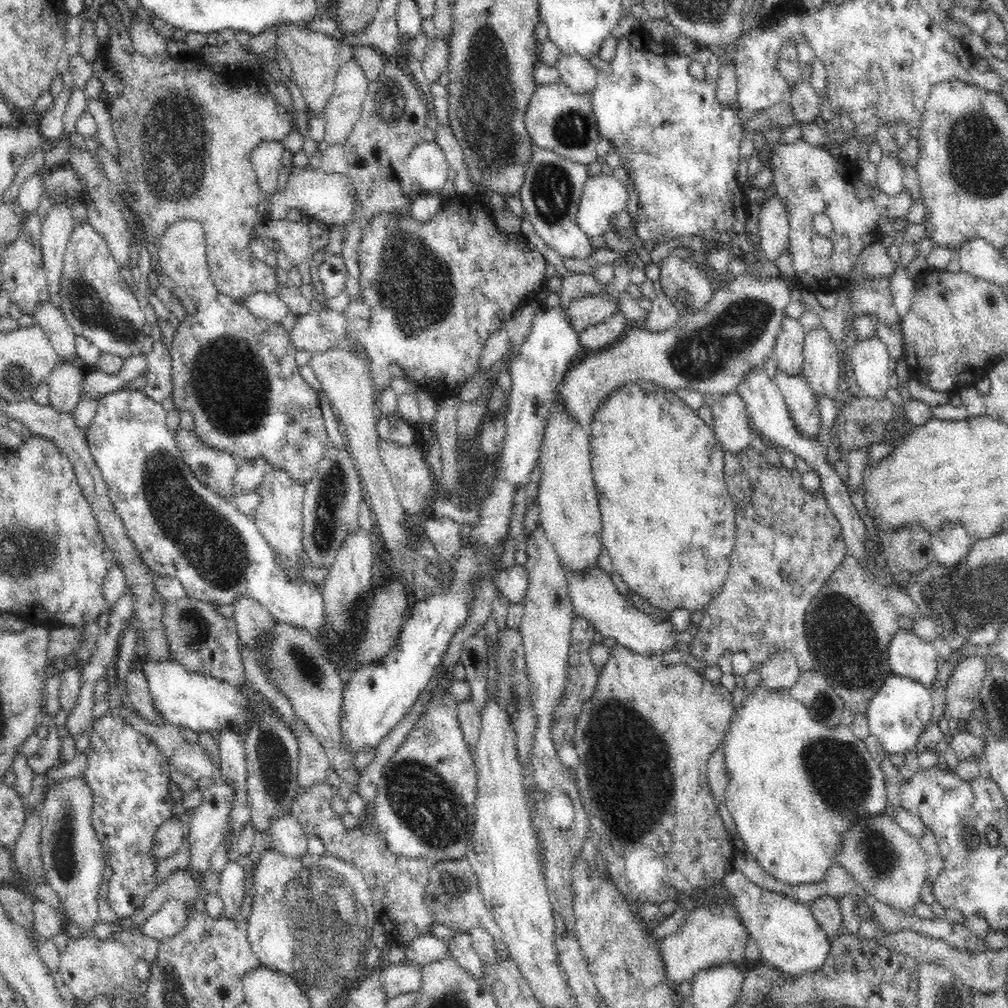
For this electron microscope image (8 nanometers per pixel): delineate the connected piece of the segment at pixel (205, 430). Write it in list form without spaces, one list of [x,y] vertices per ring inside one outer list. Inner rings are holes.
[[[181,220],[163,234],[156,255],[156,268],[184,288],[196,305],[196,313],[186,313],[179,321],[171,345],[171,377],[174,379],[172,397],[178,411],[191,412],[193,432],[213,450],[228,452],[240,464],[242,460],[264,460],[273,470],[284,469],[299,482],[307,483],[317,474],[329,450],[318,391],[300,376],[295,361],[295,348],[288,340],[287,329],[281,323],[252,316],[243,301],[220,294],[207,266],[207,240],[201,222]]]

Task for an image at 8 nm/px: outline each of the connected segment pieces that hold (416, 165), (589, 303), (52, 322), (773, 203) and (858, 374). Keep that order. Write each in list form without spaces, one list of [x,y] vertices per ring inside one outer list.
[[[434,141],[418,143],[412,149],[406,165],[415,189],[420,193],[442,192],[449,179],[449,162],[442,147]]]
[[[588,294],[575,298],[567,306],[567,318],[576,332],[582,332],[589,326],[611,319],[620,312],[618,299],[598,294]]]
[[[52,303],[38,305],[35,312],[36,324],[44,329],[54,350],[63,362],[80,365],[76,352],[76,333],[64,317],[64,313]]]
[[[774,195],[761,205],[759,214],[759,246],[768,260],[778,260],[789,248],[788,213],[782,199]]]
[[[870,337],[853,346],[851,352],[856,383],[861,396],[885,397],[890,385],[890,354],[879,337]]]

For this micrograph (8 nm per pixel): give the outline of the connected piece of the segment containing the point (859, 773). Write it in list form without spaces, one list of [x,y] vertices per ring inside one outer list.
[[[758,685],[746,695],[739,707],[735,709],[733,719],[725,733],[724,756],[728,769],[728,786],[724,794],[724,804],[731,814],[736,825],[736,837],[741,838],[746,845],[746,852],[756,857],[758,863],[775,880],[780,880],[792,886],[804,886],[804,884],[820,884],[828,870],[838,865],[838,858],[845,836],[851,826],[859,820],[874,818],[884,815],[887,802],[887,784],[885,783],[883,770],[877,759],[867,749],[865,740],[860,740],[848,725],[840,724],[834,727],[827,727],[816,722],[804,704],[795,701],[789,693],[789,689],[768,691],[762,685]]]

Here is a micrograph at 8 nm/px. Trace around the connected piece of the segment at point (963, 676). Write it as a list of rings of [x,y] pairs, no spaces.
[[[981,651],[973,657],[963,656],[947,680],[945,718],[968,719],[972,716],[972,708],[976,708],[972,700],[979,698],[986,671],[987,663]]]

